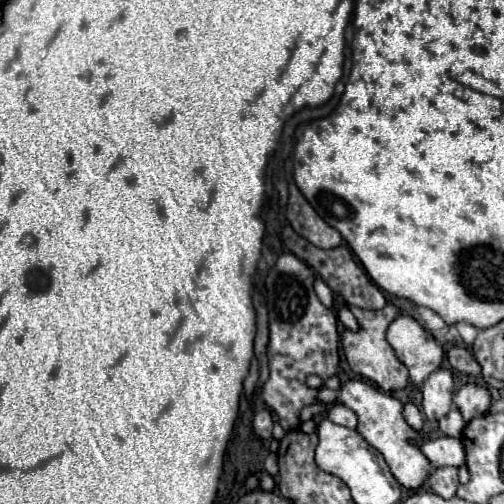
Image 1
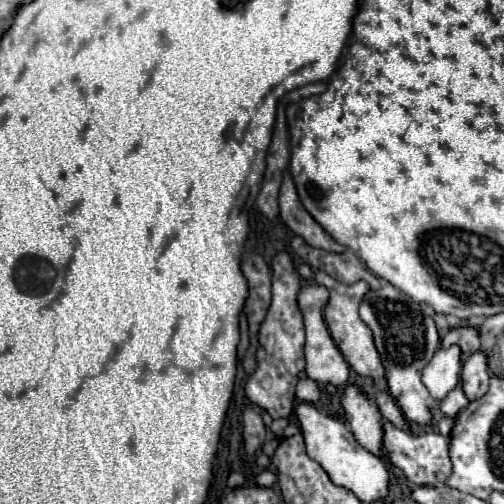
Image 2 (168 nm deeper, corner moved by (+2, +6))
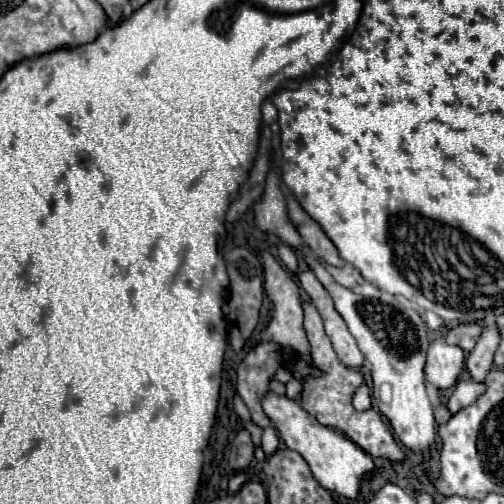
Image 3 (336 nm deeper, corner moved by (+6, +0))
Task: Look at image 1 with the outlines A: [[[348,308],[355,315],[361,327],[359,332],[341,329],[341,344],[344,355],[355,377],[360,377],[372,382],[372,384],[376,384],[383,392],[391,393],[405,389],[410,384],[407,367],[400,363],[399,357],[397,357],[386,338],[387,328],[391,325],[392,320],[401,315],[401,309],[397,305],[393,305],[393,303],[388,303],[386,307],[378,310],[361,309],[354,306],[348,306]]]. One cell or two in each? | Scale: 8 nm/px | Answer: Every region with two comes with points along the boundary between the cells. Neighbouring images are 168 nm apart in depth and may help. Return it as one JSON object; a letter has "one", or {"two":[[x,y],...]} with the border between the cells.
{"A":"one"}

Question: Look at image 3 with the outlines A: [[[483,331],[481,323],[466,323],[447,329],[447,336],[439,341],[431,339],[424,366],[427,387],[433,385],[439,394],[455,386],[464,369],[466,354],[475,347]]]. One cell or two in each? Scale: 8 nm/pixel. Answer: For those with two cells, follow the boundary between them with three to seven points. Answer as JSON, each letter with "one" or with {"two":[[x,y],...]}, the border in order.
{"A":{"two":[[441,338],[448,344],[458,346],[465,354]]}}

